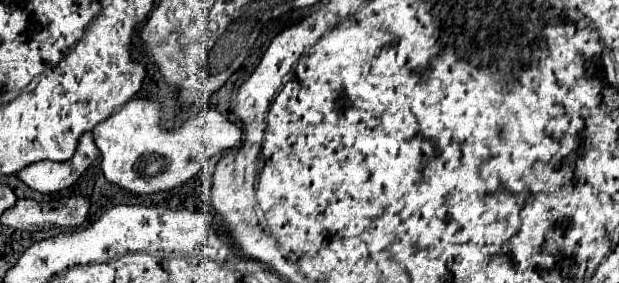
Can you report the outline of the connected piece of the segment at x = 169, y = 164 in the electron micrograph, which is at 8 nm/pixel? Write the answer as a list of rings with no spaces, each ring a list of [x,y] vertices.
[[[140,97],[140,99],[130,99],[120,111],[110,115],[106,121],[98,123],[94,127],[94,141],[96,147],[100,149],[104,161],[102,161],[102,173],[110,183],[116,183],[122,189],[128,189],[132,193],[158,193],[158,191],[168,191],[172,187],[178,187],[192,179],[200,169],[202,163],[208,161],[210,157],[218,153],[226,153],[230,149],[236,149],[242,143],[242,129],[232,123],[226,115],[222,115],[216,109],[200,109],[196,115],[190,115],[184,119],[182,125],[166,129],[164,127],[166,113],[162,105],[154,99]]]

